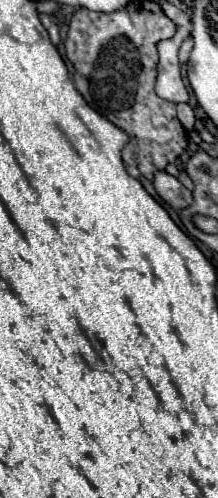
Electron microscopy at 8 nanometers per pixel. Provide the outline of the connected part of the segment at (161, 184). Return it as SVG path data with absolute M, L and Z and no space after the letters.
M161 171L161 173L155 175L153 185L155 185L155 191L159 193L159 197L161 197L167 205L171 205L173 209L185 209L185 207L189 207L191 201L193 201L193 199L191 199L191 193L189 193L175 177L171 177L171 175L165 173L165 171Z

